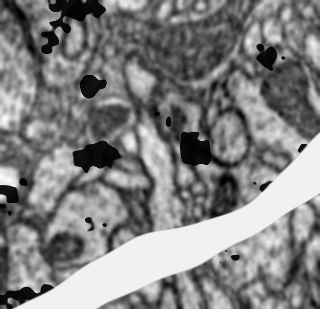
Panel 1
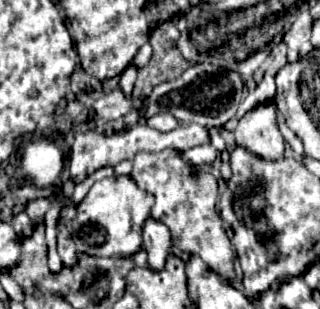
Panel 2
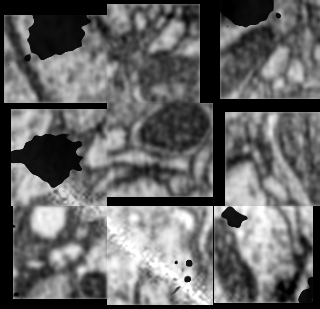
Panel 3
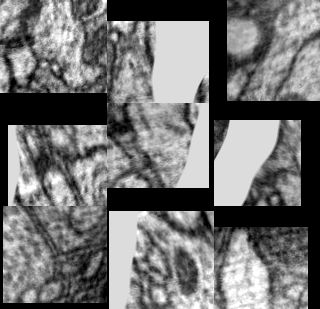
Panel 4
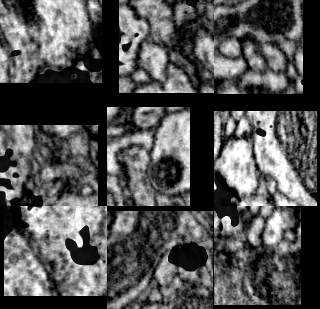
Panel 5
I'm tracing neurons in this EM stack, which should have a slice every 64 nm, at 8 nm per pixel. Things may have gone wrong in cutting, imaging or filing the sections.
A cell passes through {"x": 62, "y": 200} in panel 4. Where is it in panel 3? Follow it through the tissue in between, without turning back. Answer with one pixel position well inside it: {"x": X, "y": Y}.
{"x": 155, "y": 236}

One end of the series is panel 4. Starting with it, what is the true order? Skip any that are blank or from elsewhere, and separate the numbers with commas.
4, 1, 5, 2, 3

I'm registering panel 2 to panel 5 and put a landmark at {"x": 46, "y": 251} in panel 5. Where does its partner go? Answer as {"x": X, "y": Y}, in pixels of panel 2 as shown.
{"x": 72, "y": 16}

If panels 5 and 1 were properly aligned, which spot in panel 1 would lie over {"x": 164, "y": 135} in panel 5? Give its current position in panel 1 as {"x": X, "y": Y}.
{"x": 59, "y": 218}

